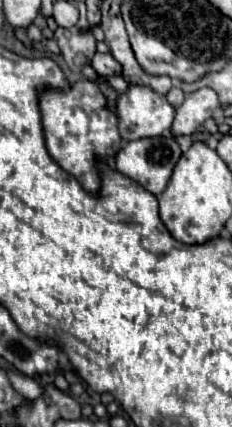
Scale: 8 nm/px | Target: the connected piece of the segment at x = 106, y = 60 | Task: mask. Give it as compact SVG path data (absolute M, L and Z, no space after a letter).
M95 54L91 58L91 66L99 76L117 76L119 70L119 62L115 62L115 58L111 58L111 54Z

